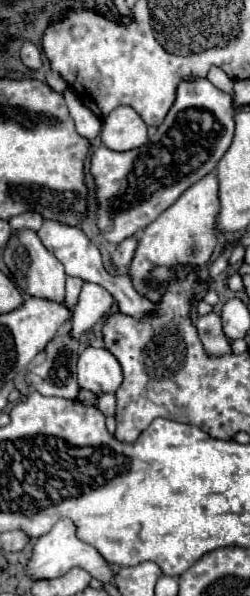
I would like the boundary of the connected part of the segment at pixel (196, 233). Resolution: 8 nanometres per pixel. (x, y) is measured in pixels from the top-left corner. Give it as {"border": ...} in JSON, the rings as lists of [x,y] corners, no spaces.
{"border":[[[214,173],[204,175],[200,183],[194,183],[184,191],[176,203],[172,203],[156,221],[152,221],[138,239],[138,249],[130,263],[130,277],[138,293],[148,293],[152,287],[144,283],[148,273],[158,265],[186,265],[196,263],[198,267],[206,265],[218,243],[216,237],[216,215],[220,211],[218,201],[218,179]]]}

